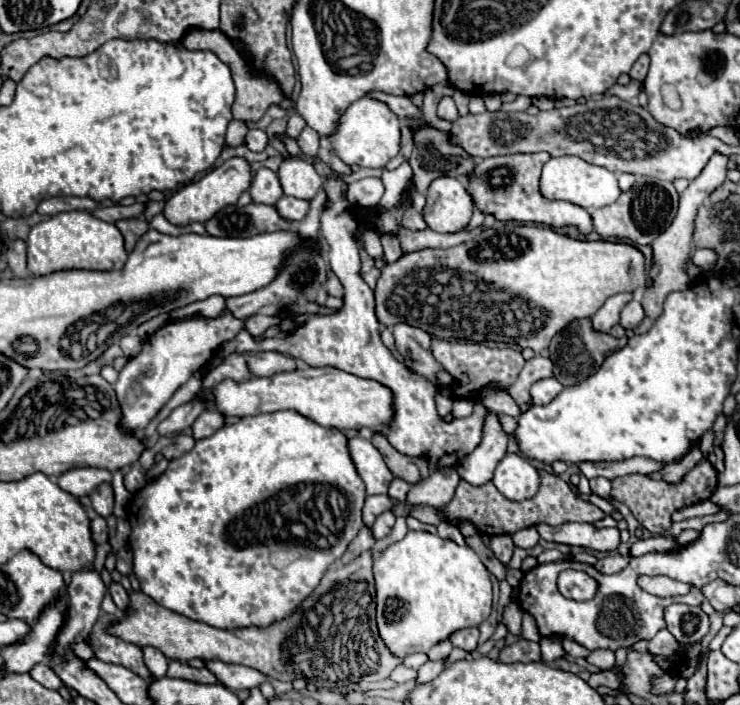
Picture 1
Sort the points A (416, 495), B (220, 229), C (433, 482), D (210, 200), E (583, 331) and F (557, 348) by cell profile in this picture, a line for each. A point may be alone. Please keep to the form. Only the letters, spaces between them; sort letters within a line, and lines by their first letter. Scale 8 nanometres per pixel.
A C
B
D
E F

